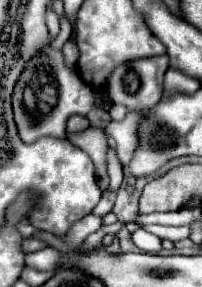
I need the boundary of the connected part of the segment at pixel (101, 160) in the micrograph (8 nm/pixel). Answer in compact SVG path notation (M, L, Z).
M88 127L88 129L78 131L78 133L68 133L66 139L92 157L92 161L96 165L98 185L100 185L100 189L104 189L108 185L108 175L106 175L106 149L108 149L108 143L106 143L104 131L98 129L98 127Z

